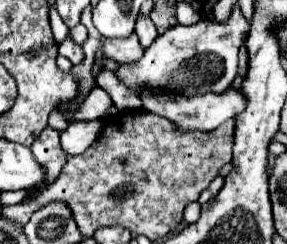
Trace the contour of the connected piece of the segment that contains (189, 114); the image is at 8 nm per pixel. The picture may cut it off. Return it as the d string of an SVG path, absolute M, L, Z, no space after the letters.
M230 89L224 91L222 95L196 95L194 99L170 99L170 95L150 95L150 99L146 99L146 95L142 97L144 101L144 109L150 113L158 113L166 119L170 119L172 123L176 123L180 127L180 131L190 131L190 129L198 129L198 131L212 131L218 125L226 123L228 119L236 117L238 113L242 113L246 109L246 97L240 89Z

